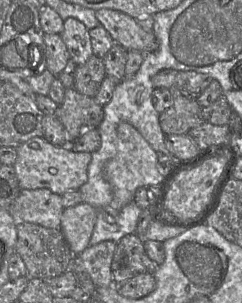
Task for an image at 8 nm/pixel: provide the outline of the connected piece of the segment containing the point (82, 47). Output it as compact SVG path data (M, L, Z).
M70 17L64 20L61 37L67 46L70 58L78 65L92 57L92 43L88 28L81 21Z

